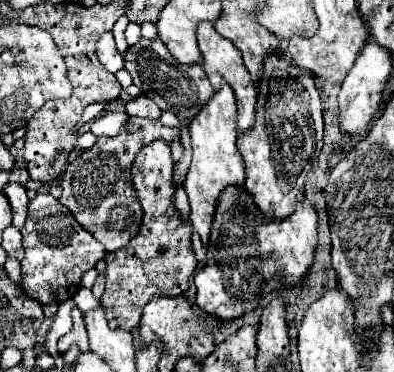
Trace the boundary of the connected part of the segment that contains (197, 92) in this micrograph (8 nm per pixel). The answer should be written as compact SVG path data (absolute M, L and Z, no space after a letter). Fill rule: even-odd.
M140 38L138 44L130 46L124 54L124 70L130 72L132 82L142 90L142 94L150 96L160 110L170 110L180 118L192 118L192 112L212 96L212 84L208 82L200 64L180 64L168 52L160 38L148 40Z

